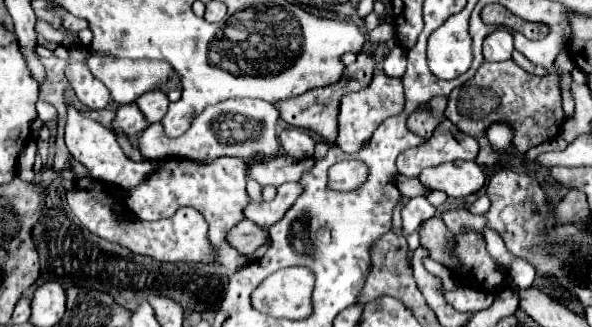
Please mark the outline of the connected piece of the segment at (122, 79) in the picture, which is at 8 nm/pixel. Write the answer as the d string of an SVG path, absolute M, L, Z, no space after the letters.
M89 56L87 64L89 64L89 70L109 88L117 104L131 104L139 96L159 90L175 74L171 64L161 62L161 60L123 60L123 58L113 58L113 56Z

